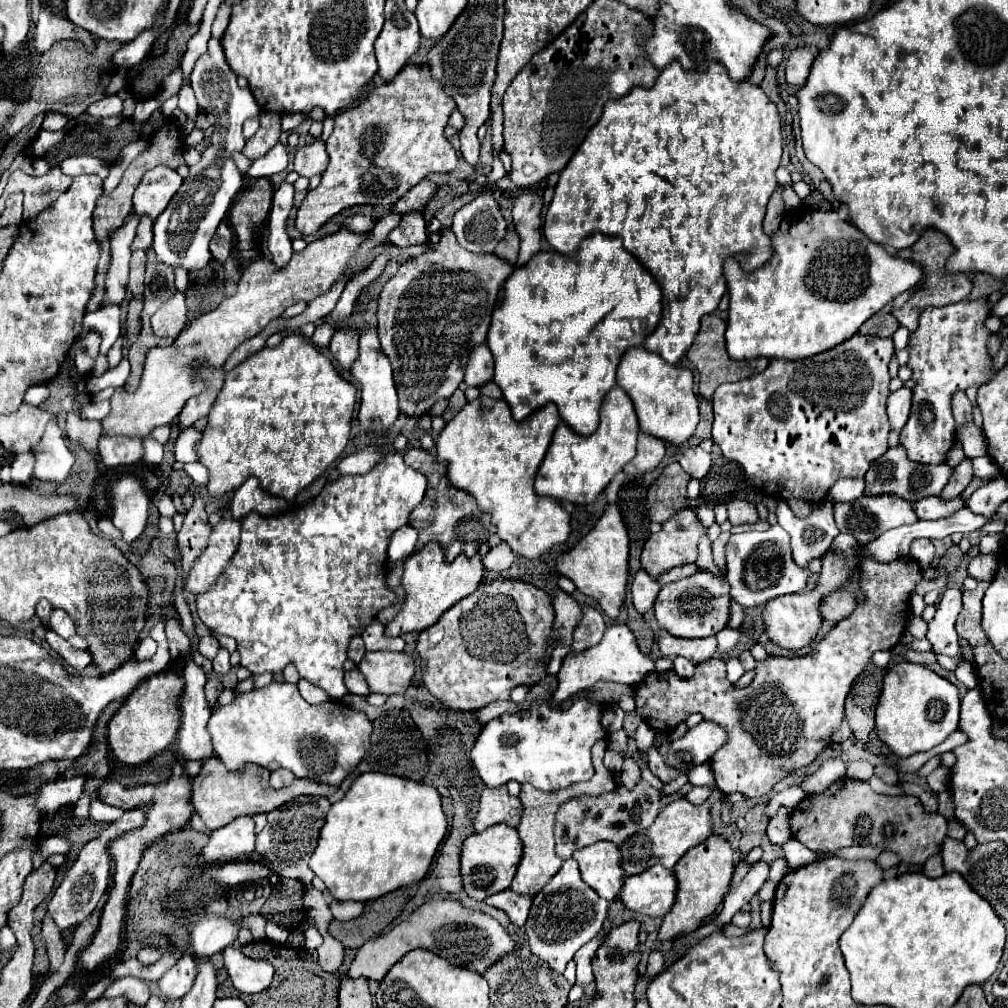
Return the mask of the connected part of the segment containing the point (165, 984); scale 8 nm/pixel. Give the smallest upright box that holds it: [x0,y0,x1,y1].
[158,954,196,1002]

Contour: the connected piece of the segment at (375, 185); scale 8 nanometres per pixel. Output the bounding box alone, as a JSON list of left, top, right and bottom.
[296,62,458,236]

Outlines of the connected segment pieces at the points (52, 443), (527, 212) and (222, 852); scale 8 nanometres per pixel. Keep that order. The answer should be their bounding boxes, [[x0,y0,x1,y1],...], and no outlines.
[[32,418,74,482],[512,192,544,266],[202,818,254,864]]

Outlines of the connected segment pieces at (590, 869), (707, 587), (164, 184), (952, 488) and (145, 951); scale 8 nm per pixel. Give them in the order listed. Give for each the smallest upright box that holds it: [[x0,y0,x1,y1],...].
[[574,842,624,900],[654,572,730,638],[132,166,182,220],[940,458,974,500],[138,946,162,964]]

